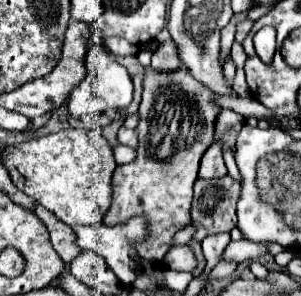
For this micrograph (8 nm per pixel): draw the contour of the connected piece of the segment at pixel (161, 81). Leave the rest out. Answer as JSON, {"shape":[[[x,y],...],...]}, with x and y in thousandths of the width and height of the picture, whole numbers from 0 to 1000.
{"shape":[[[485,226],[478,314],[465,348],[465,409],[452,429],[458,503],[452,537],[399,557],[379,578],[372,699],[346,753],[379,767],[425,753],[445,726],[492,740],[492,794],[478,814],[445,821],[472,875],[538,882],[571,828],[591,774],[631,753],[638,625],[658,598],[658,564],[678,510],[711,483],[711,402],[724,402],[731,355],[711,348],[724,321],[678,280],[658,280],[618,226],[591,240],[512,240]]]}

